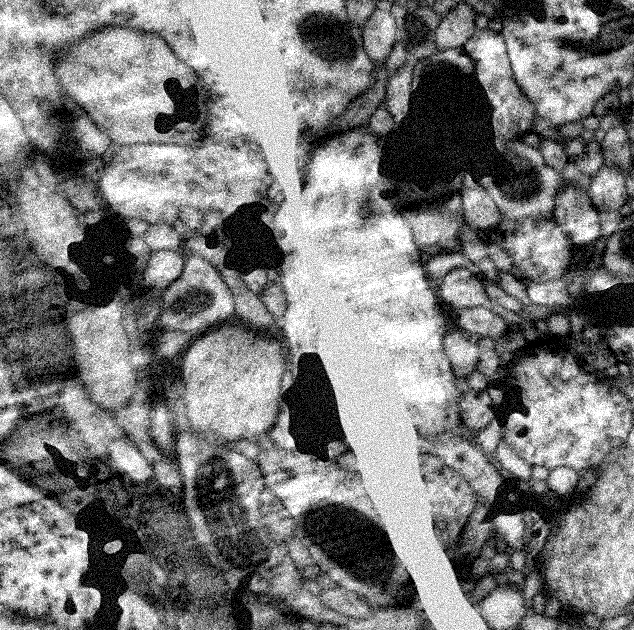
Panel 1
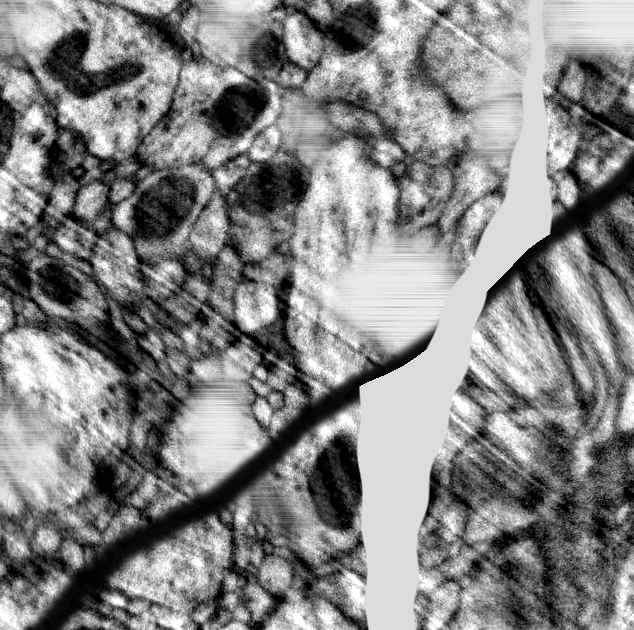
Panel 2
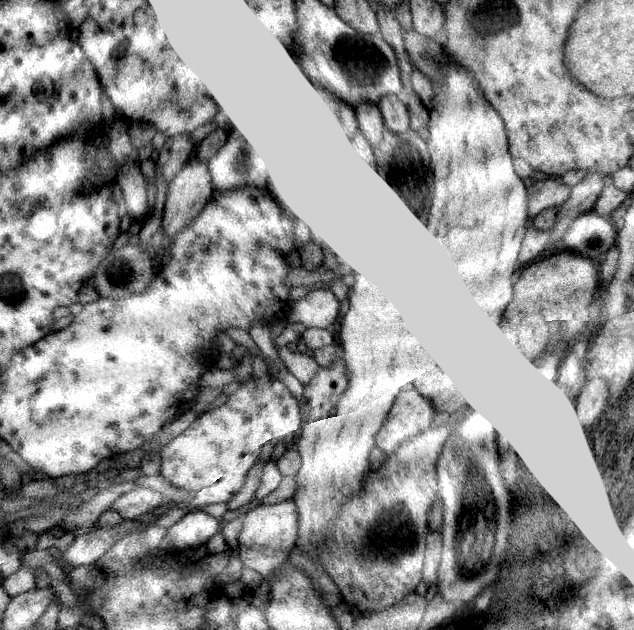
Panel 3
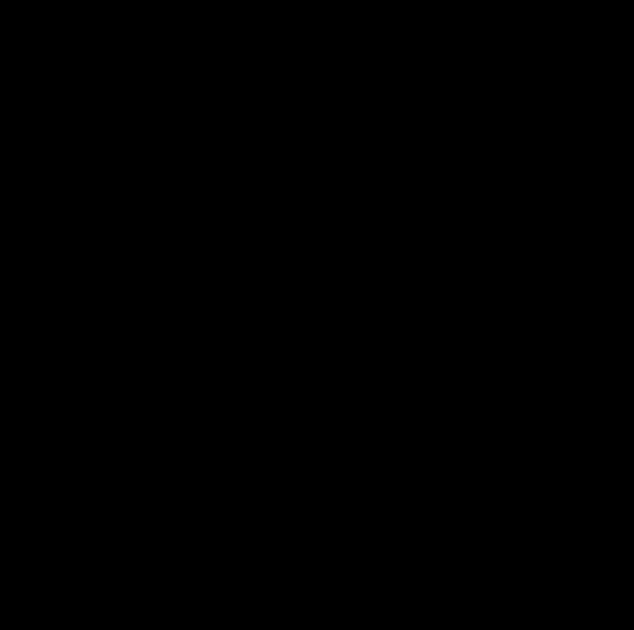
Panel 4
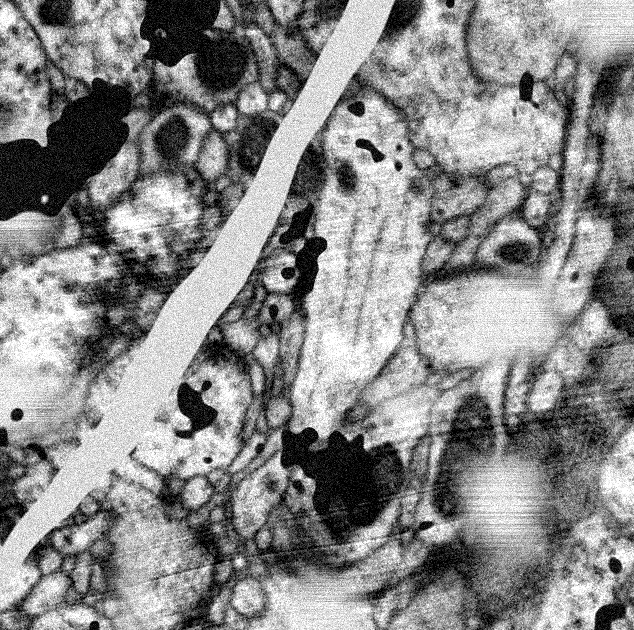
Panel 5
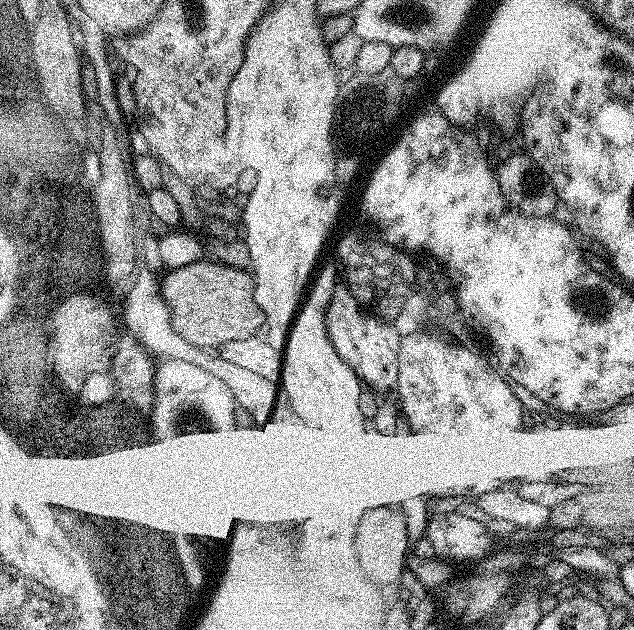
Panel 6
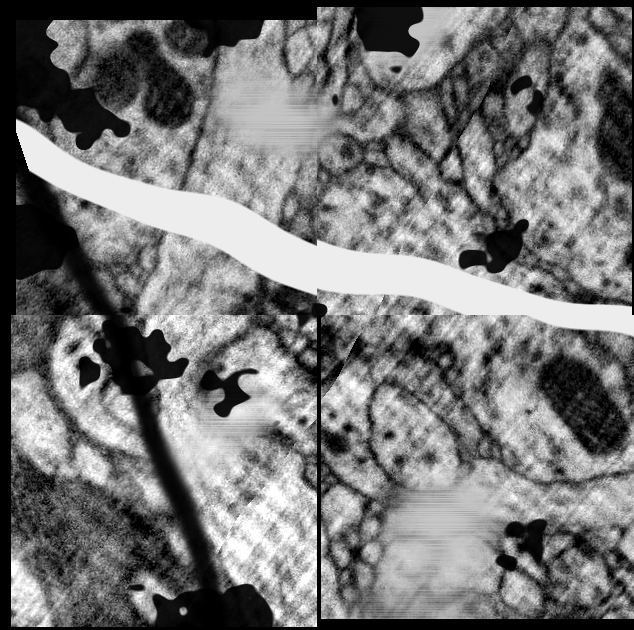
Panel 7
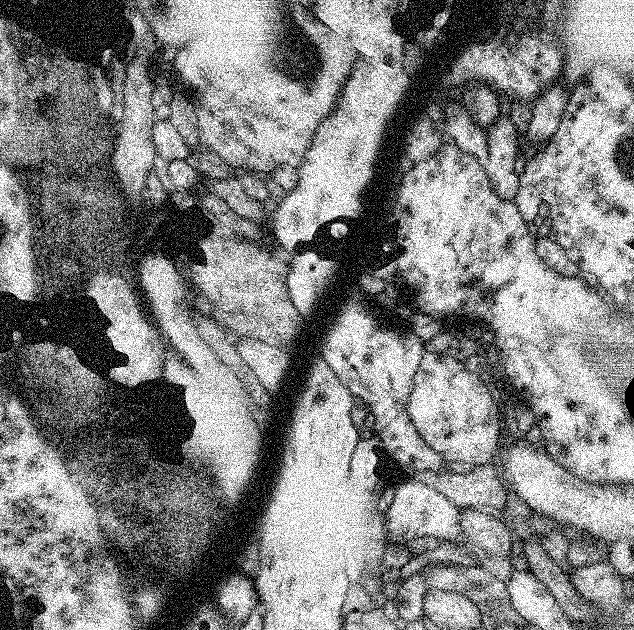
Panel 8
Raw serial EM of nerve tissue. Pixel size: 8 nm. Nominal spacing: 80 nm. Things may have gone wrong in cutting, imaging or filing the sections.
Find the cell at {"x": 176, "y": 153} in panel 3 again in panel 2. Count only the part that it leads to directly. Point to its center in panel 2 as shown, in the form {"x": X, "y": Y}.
{"x": 90, "y": 199}

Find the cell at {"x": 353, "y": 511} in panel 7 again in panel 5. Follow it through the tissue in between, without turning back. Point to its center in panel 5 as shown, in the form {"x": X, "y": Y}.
{"x": 254, "y": 496}

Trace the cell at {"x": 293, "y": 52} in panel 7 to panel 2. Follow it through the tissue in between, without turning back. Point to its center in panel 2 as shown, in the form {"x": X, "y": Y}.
{"x": 302, "y": 43}

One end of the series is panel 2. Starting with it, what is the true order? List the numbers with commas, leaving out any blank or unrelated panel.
2, 1, 5, 3, 6, 8, 7

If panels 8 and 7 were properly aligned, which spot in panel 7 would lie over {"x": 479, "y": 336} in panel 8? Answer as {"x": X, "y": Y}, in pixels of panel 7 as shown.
{"x": 430, "y": 363}

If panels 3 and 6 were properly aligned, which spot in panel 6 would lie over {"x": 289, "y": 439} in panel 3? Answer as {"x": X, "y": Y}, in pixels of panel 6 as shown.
{"x": 367, "y": 373}

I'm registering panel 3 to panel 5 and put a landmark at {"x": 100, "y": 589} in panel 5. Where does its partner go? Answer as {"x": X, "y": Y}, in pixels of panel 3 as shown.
{"x": 75, "y": 616}

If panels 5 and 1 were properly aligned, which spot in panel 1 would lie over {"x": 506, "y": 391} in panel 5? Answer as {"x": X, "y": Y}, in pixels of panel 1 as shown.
{"x": 177, "y": 459}

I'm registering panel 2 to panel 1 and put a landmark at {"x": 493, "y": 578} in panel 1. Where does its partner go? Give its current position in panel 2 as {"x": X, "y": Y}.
{"x": 270, "y": 540}

